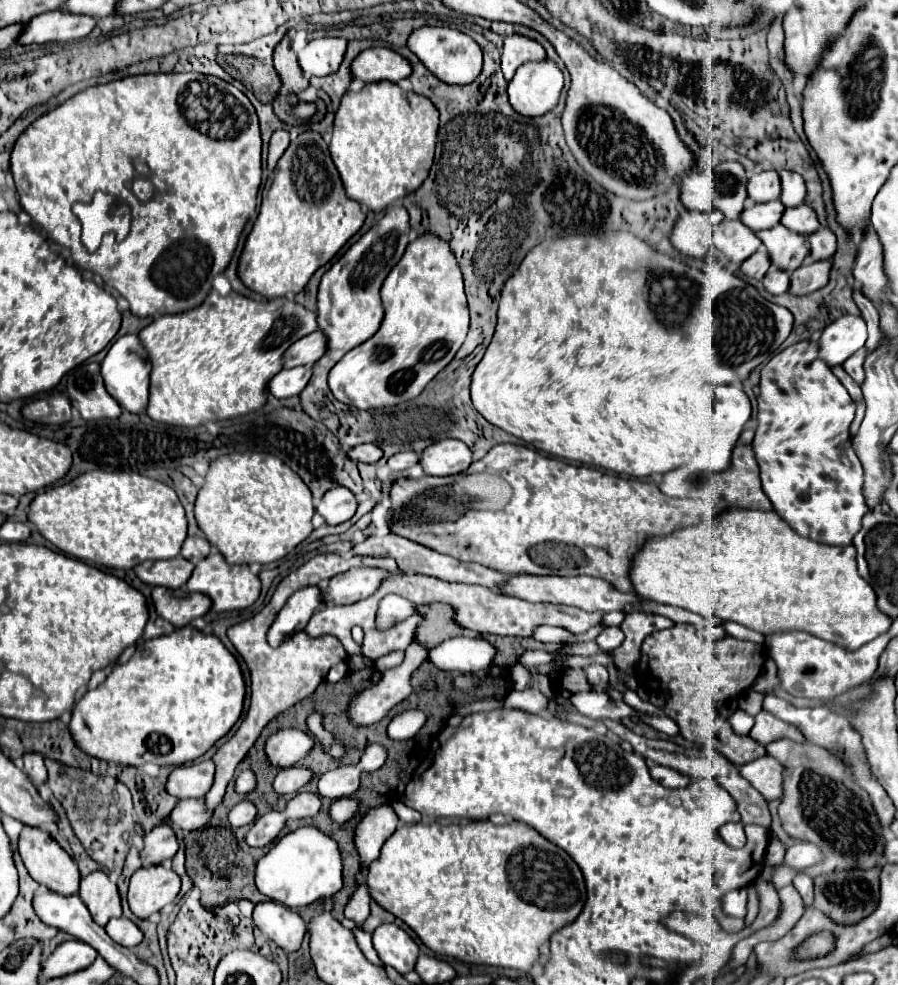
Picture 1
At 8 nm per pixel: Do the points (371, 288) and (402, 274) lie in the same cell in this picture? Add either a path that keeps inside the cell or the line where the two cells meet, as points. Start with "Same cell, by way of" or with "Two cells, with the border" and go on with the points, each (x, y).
Two cells, with the border (364, 342), (377, 333), (383, 322), (384, 305), (381, 297), (383, 283), (386, 281), (387, 275), (395, 268), (395, 265), (399, 264), (410, 243)

